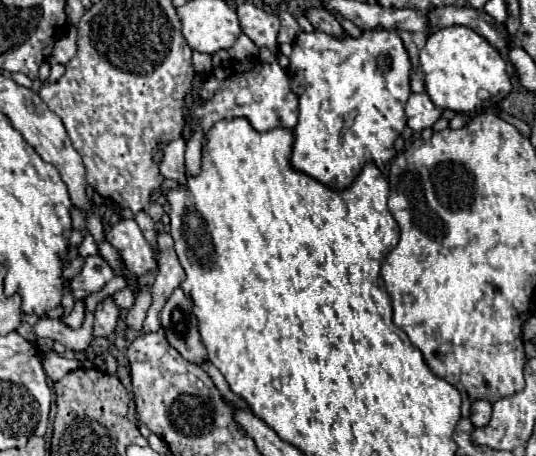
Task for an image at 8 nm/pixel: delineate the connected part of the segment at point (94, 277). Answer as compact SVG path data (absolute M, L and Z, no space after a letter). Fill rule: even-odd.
M88 256L84 258L82 270L68 282L72 294L76 300L86 300L90 294L100 292L114 276L114 270L110 264L100 256Z

